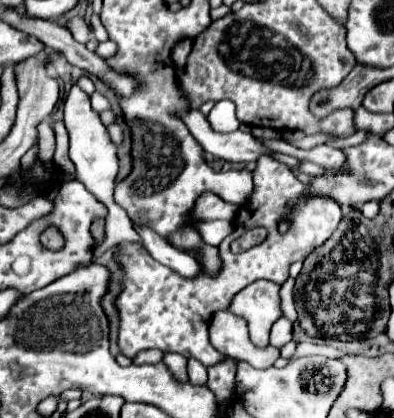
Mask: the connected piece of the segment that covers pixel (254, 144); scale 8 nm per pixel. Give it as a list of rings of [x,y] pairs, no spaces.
[[[191,110],[181,118],[187,124],[189,132],[195,136],[195,140],[203,146],[203,150],[213,154],[215,158],[229,160],[229,162],[253,162],[259,156],[275,154],[275,150],[255,140],[249,132],[241,132],[241,130],[235,130],[231,134],[213,132],[207,118],[199,110]]]

